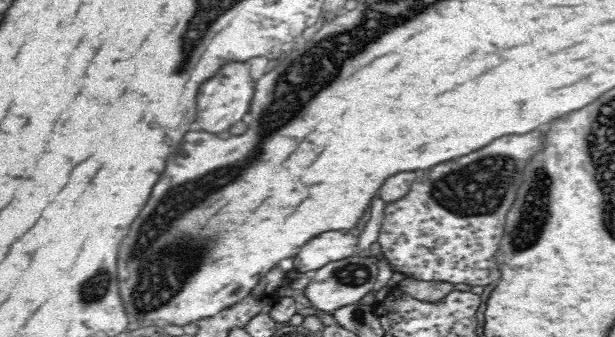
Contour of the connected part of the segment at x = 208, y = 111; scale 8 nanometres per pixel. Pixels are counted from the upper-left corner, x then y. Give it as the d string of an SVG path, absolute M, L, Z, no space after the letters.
M228 63L224 65L224 69L220 69L220 73L216 73L216 77L210 77L210 81L206 81L204 85L200 85L200 97L198 97L198 123L202 125L204 131L210 133L220 133L230 129L230 125L234 125L236 121L242 119L242 115L248 111L248 103L254 95L255 82L250 76L250 66L248 63Z

